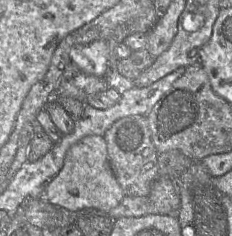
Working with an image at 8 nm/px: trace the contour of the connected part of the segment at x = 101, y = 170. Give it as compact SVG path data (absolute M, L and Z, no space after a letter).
M99 135L83 137L70 147L63 168L48 182L44 192L46 201L72 212L96 209L107 213L119 205L124 196L109 162L106 141Z

